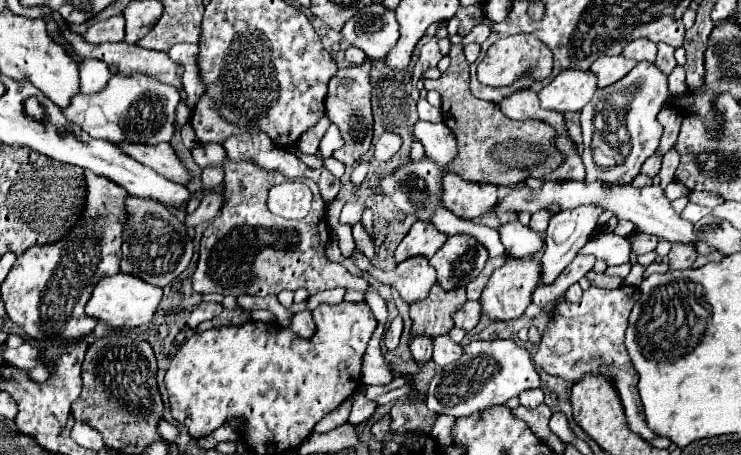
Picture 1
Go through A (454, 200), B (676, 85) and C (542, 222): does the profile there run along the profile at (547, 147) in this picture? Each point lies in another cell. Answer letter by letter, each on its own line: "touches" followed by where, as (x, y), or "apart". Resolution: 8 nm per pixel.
A: touches (469, 181)
B: apart
C: apart

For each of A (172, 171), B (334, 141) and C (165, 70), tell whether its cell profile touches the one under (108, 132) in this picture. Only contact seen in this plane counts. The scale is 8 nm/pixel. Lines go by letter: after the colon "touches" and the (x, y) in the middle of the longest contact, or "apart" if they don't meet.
A: touches (144, 144)
B: apart
C: touches (151, 76)

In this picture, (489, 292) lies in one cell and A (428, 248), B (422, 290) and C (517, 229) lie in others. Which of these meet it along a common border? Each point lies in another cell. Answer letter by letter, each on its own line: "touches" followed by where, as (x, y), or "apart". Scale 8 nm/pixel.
A: apart
B: apart
C: touches (519, 257)

